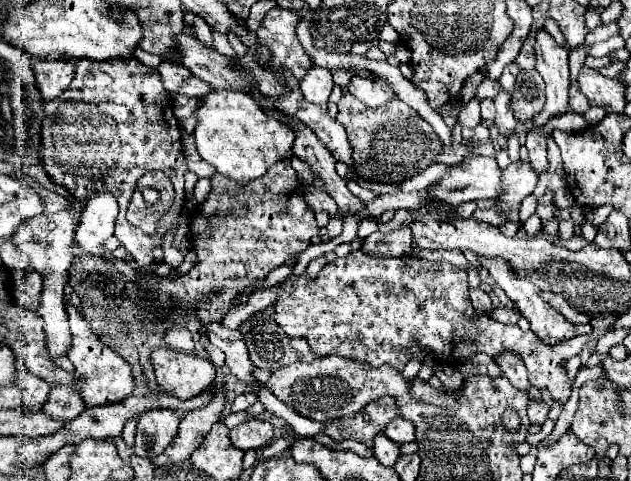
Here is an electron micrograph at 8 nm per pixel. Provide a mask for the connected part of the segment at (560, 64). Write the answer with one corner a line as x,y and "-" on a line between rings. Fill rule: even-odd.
538,31
536,35
536,71
542,75
546,83
546,103
538,117
532,119
534,125
546,125
552,117
570,111
568,107
568,87
570,87
570,71
568,71
568,51
560,47
552,35
546,31

